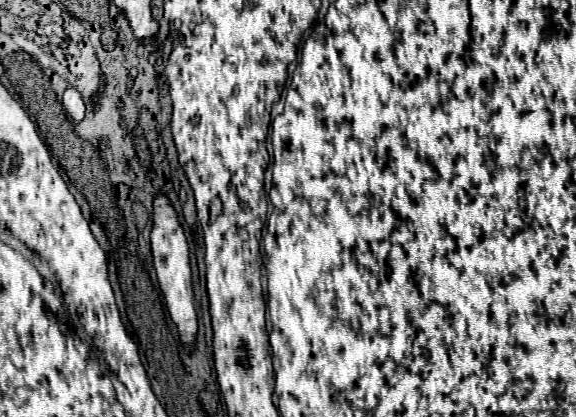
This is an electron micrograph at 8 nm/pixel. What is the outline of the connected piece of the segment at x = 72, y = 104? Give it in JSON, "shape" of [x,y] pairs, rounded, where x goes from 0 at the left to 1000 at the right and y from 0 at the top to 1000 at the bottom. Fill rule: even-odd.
{"shape":[[[116,209],[113,223],[109,223],[109,257],[113,257],[113,271],[123,290],[137,295],[144,281],[148,281],[148,252],[144,252],[144,237],[137,228],[134,213],[127,209]]]}

